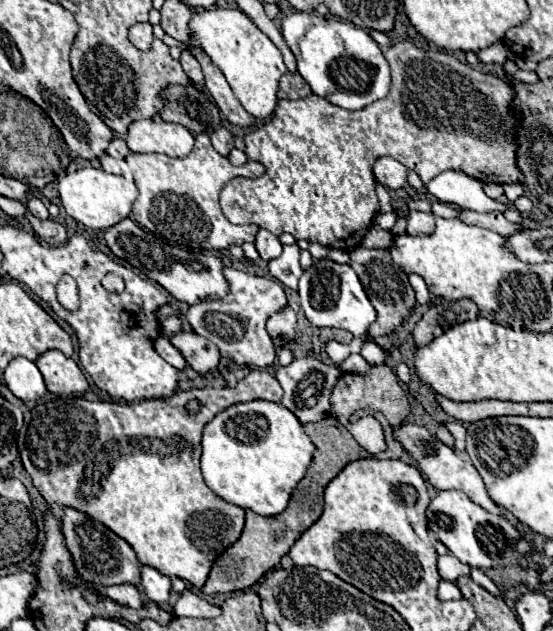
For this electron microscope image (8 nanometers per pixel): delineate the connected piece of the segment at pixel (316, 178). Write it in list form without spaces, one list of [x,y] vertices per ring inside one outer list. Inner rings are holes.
[[[408,40],[384,48],[384,56],[392,70],[392,88],[386,98],[356,112],[336,108],[314,94],[304,100],[278,100],[274,118],[244,134],[246,156],[262,162],[266,174],[252,180],[236,178],[222,188],[220,206],[232,224],[258,224],[276,236],[290,232],[296,240],[304,238],[326,248],[352,252],[362,244],[364,234],[378,214],[372,166],[380,156],[392,156],[406,168],[416,168],[422,182],[430,182],[444,170],[458,170],[476,180],[496,184],[522,180],[514,160],[516,144],[512,140],[518,128],[518,118],[510,112],[514,92],[502,78],[478,72],[444,50],[416,48]]]

